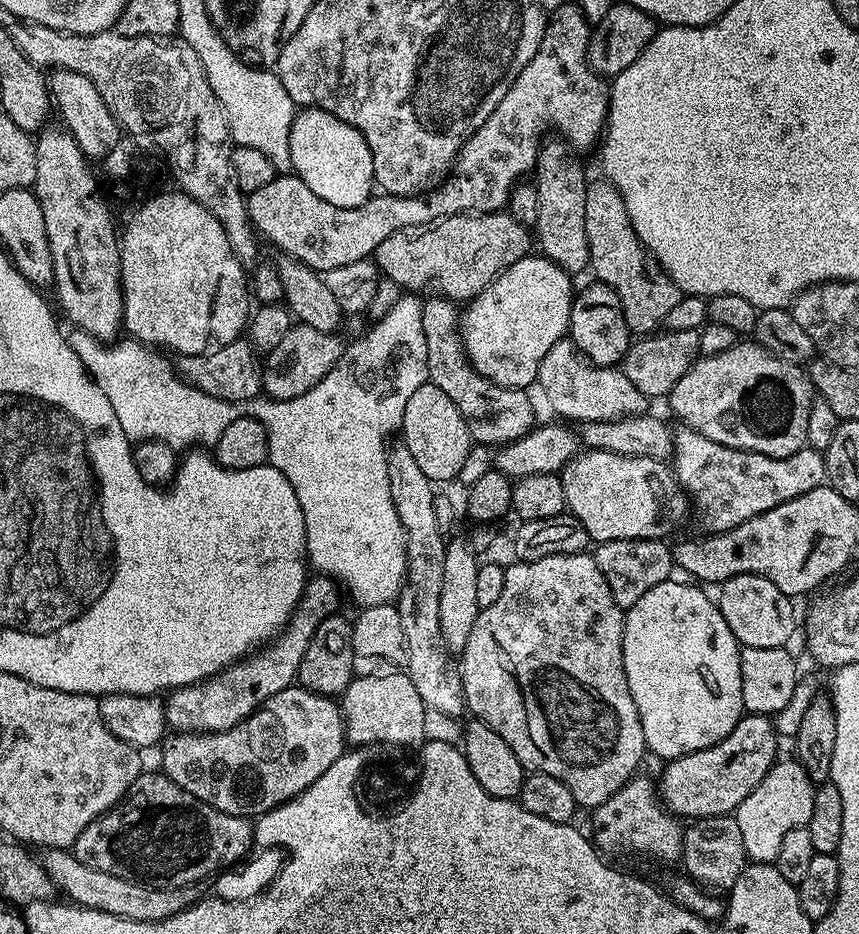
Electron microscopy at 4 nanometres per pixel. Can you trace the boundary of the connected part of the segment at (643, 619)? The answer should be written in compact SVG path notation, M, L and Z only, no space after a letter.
M669 578L654 590L646 590L634 606L627 609L624 618L624 641L622 650L624 651L624 669L626 670L626 682L630 686L630 694L634 698L634 706L638 706L638 718L642 722L642 734L644 735L644 747L649 753L661 756L661 761L667 762L677 760L679 756L694 754L698 750L706 750L718 742L722 742L734 730L741 716L745 715L744 703L742 702L742 670L740 669L740 643L730 634L730 626L726 626L726 618L722 618L719 603L712 600L703 592L703 587L695 583L679 584L676 578Z

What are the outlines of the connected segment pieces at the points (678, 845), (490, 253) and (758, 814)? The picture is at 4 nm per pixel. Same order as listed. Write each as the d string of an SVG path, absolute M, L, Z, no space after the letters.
M643 774L628 779L611 800L591 809L590 839L605 857L649 856L660 864L672 864L681 859L684 850L685 825L664 807L658 784Z
M506 210L499 212L477 212L459 216L445 216L430 224L406 226L386 242L382 242L374 253L374 263L387 279L392 280L402 290L412 294L423 293L423 288L431 282L439 295L453 302L467 302L474 299L479 292L486 290L494 278L498 278L514 262L529 255L534 248L534 236L525 225L520 224Z
M795 758L777 759L772 769L742 798L735 810L738 830L742 834L742 846L749 861L757 864L775 864L778 858L778 846L782 846L782 837L789 830L807 828L810 813L814 811L814 794L817 785L808 776L808 772Z

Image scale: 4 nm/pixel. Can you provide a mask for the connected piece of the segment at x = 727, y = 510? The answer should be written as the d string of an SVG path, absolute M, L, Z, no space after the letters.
M680 426L675 429L672 450L670 464L674 469L676 483L687 492L694 516L700 519L700 524L704 527L701 529L708 534L728 532L766 510L774 510L774 506L782 506L782 502L790 502L790 498L798 498L798 494L806 494L806 490L821 487L826 480L824 453L807 446L789 456L774 458L757 452L727 448L718 442L710 442L710 438L698 434L693 428Z

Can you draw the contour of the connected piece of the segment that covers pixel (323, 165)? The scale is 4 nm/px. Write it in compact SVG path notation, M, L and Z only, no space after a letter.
M300 108L290 126L290 158L292 159L292 172L318 194L330 206L342 206L343 208L353 208L362 206L367 202L368 197L373 195L374 162L370 154L370 146L366 138L354 126L350 126L344 120L340 120L334 114L330 114L321 108Z

